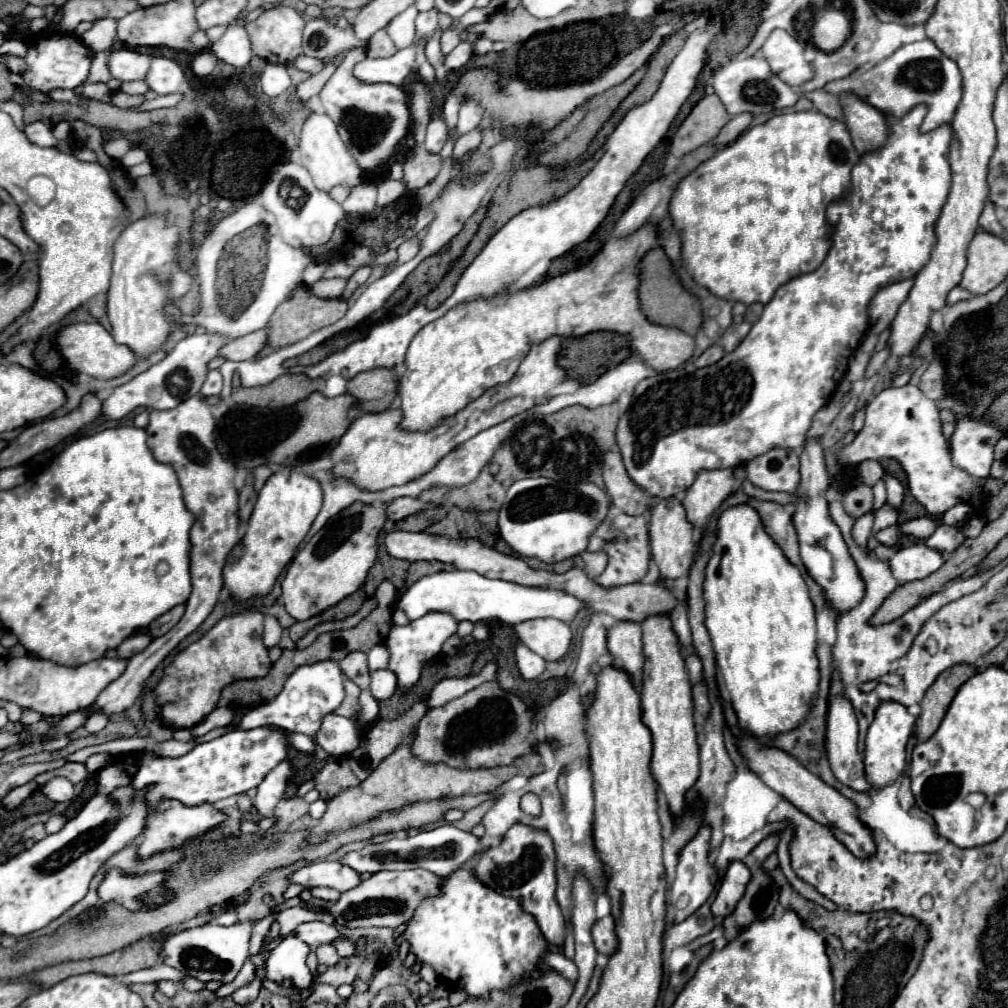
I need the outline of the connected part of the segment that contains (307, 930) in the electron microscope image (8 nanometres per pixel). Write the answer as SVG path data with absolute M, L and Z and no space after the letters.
M307 922L295 928L295 934L311 948L315 950L321 944L329 944L335 936L339 936L339 932L325 922Z

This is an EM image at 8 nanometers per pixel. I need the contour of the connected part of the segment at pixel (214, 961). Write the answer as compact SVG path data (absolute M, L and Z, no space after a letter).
M255 920L237 922L233 926L219 926L215 922L207 922L197 928L181 930L181 932L163 932L159 936L149 936L161 942L161 958L163 964L177 968L185 976L193 976L201 982L231 982L239 968L243 966L245 958L249 956L249 938L253 932Z

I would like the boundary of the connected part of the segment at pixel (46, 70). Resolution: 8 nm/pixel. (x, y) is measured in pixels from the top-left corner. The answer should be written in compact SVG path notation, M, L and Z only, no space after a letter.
M51 34L41 38L35 46L29 48L25 62L29 64L29 72L23 76L25 82L41 92L49 92L53 88L77 88L89 78L91 56L87 46L75 34Z

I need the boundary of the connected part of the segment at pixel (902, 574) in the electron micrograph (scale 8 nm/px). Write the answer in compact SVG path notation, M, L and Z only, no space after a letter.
M915 544L895 552L889 560L889 566L895 580L899 584L905 584L933 574L943 566L943 562L945 562L943 554L939 554L925 544Z

